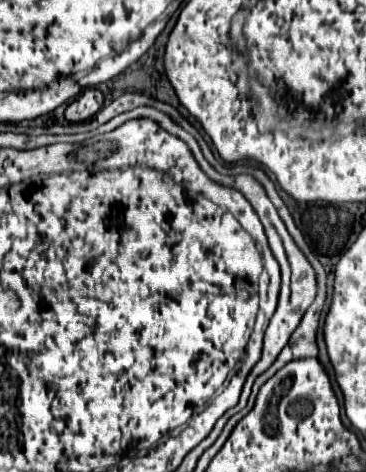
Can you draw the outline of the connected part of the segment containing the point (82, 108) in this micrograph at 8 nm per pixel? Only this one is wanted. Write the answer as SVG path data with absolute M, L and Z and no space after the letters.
M85 89L67 109L65 117L71 123L81 123L91 119L103 105L103 93L99 89Z

